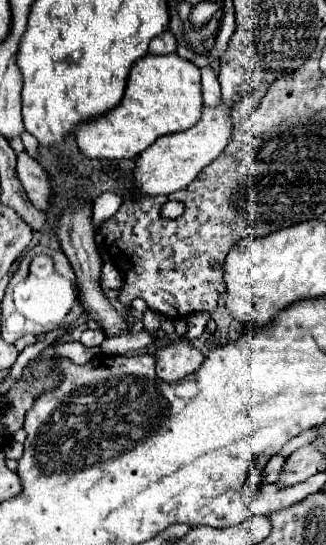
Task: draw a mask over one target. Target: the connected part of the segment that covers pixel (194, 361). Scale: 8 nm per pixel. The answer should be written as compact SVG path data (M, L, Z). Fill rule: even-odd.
M188 341L176 343L156 353L156 375L166 383L174 383L194 373L202 365L202 361L204 355L198 349L190 347Z

